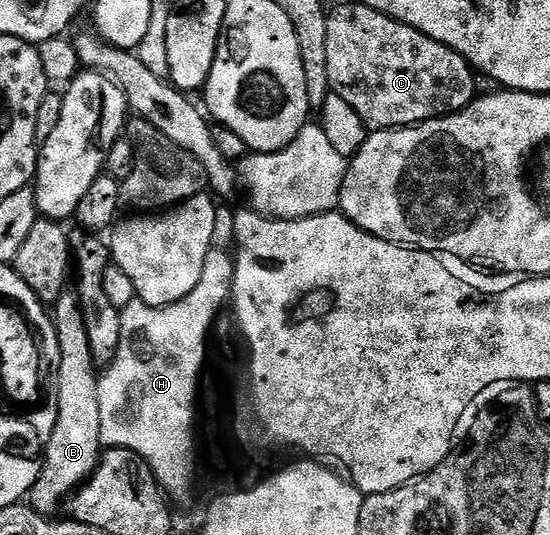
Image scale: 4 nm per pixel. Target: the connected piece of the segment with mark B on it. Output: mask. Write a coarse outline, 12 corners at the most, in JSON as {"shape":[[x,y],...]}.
{"shape":[[77,293],[52,317],[56,428],[29,505],[47,516],[89,479],[100,440],[100,367]]}

